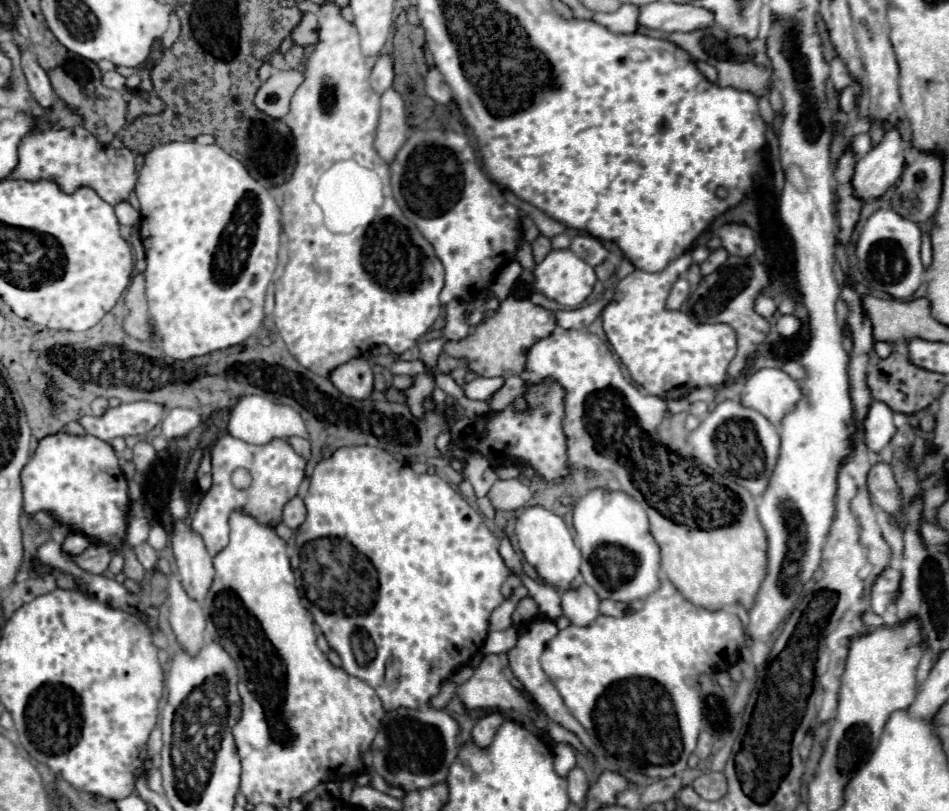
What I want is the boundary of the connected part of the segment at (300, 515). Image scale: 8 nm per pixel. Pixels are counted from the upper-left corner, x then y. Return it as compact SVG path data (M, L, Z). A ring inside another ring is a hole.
M292 498L286 506L284 506L284 524L288 526L288 528L292 528L292 530L296 530L302 522L304 522L304 518L306 518L306 506L304 506L304 502L302 502L302 498Z

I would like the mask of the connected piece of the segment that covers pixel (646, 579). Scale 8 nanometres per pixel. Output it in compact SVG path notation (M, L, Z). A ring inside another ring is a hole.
M592 488L588 490L574 506L574 530L576 530L576 542L578 548L582 552L582 576L586 580L588 586L592 586L596 590L596 594L604 600L604 598L612 598L624 604L630 604L632 600L642 600L648 594L652 594L656 588L662 586L662 580L668 580L666 574L662 572L662 556L660 548L656 544L656 540L650 534L650 524L648 524L648 516L644 512L644 508L640 504L636 504L636 500L632 500L632 496L628 496L622 490L610 492L604 488ZM600 544L620 544L626 550L634 552L638 556L638 568L636 574L626 582L620 584L618 588L606 588L598 576L594 576L594 566L588 566L592 560L594 550Z

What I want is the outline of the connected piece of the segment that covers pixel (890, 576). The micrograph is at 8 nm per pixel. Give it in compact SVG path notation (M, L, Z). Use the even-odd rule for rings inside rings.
M886 568L872 586L872 598L870 598L870 608L876 614L882 614L886 610L886 606L896 600L898 596L898 588L900 588L900 578L902 574L894 568Z

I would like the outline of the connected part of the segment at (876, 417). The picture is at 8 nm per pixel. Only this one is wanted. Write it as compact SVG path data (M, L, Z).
M872 400L864 416L864 444L870 452L878 454L894 436L896 426L892 420L894 412L878 400Z

